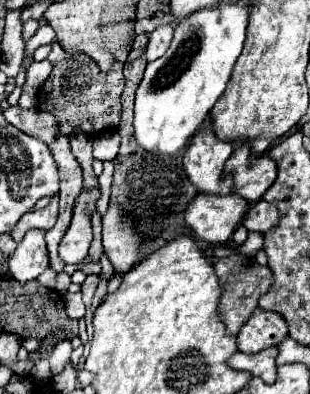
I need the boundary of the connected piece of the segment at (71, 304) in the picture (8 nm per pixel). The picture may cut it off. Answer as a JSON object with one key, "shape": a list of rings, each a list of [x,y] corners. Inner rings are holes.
{"shape":[[[77,291],[72,293],[72,295],[68,295],[68,297],[64,297],[64,301],[66,301],[66,313],[68,313],[68,317],[73,319],[84,317],[86,307],[82,300],[81,291]]]}

